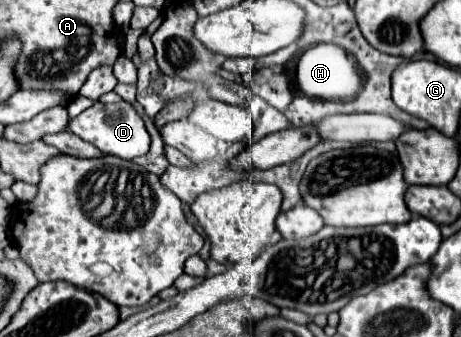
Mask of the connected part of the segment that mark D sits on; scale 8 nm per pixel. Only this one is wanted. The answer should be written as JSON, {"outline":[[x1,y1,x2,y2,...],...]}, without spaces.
{"outline":[[96,101,92,107,82,111,78,117,72,117,68,129,74,135,78,135,80,139,98,147,104,155,116,155,122,159,134,159,134,157,146,155,148,147,150,147,150,135,144,127,144,121,134,111,134,107,126,101,120,101,114,105,104,105,104,103]]}

